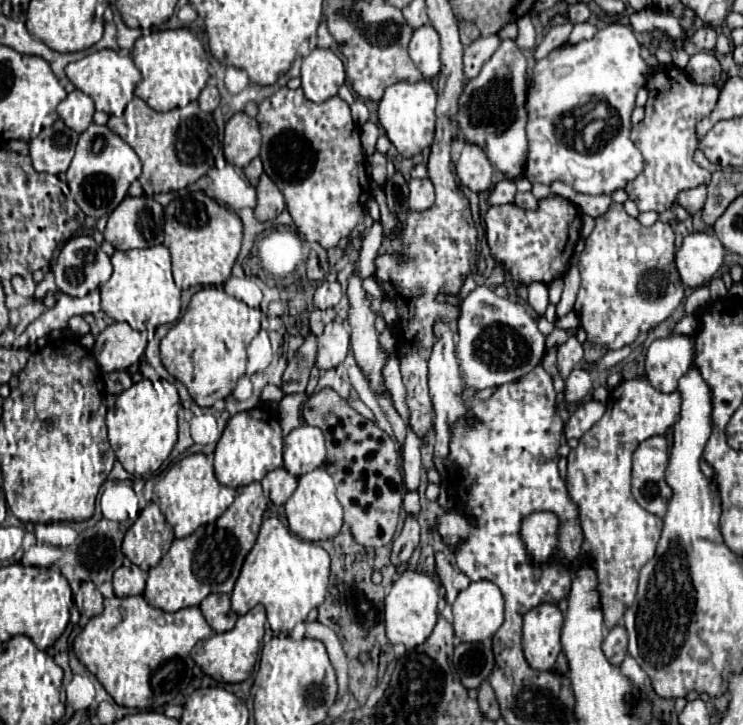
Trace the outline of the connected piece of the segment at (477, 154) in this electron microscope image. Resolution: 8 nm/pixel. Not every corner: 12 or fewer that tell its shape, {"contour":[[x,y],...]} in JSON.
{"contour":[[465,145],[457,161],[461,185],[493,189],[493,167],[483,149]]}

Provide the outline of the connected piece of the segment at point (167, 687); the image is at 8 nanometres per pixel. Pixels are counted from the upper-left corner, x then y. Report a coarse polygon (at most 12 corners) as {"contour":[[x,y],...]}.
{"contour":[[105,599],[73,641],[117,705],[171,703],[213,629],[199,607]]}

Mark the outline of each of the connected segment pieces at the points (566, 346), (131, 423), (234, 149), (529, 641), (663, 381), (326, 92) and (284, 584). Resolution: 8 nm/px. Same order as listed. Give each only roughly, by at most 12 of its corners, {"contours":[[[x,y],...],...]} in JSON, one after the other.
{"contours":[[[577,339],[557,347],[557,367],[565,379],[581,365],[583,347]],[[147,379],[107,411],[109,445],[149,475],[177,443],[179,401]],[[235,113],[225,125],[223,153],[245,167],[259,155],[255,119]],[[543,603],[523,615],[523,653],[549,671],[561,651],[563,613]],[[689,337],[651,343],[647,379],[663,393],[677,389],[695,357]],[[331,49],[303,57],[301,87],[313,103],[337,95],[345,67]],[[263,521],[231,593],[273,633],[325,601],[329,553]]]}

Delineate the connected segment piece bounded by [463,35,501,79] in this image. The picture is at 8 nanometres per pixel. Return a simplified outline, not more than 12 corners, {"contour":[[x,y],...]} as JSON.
{"contour":[[481,37],[465,47],[467,79],[479,75],[481,65],[495,53],[501,39]]}

